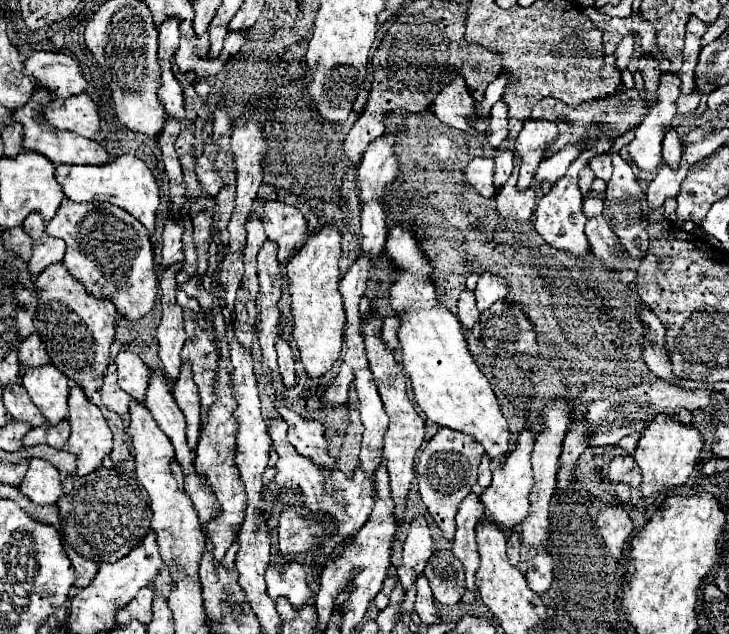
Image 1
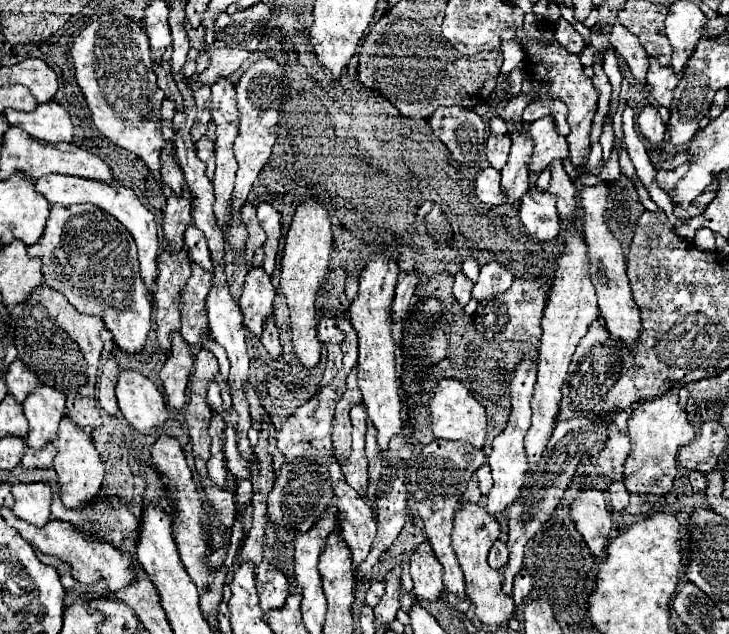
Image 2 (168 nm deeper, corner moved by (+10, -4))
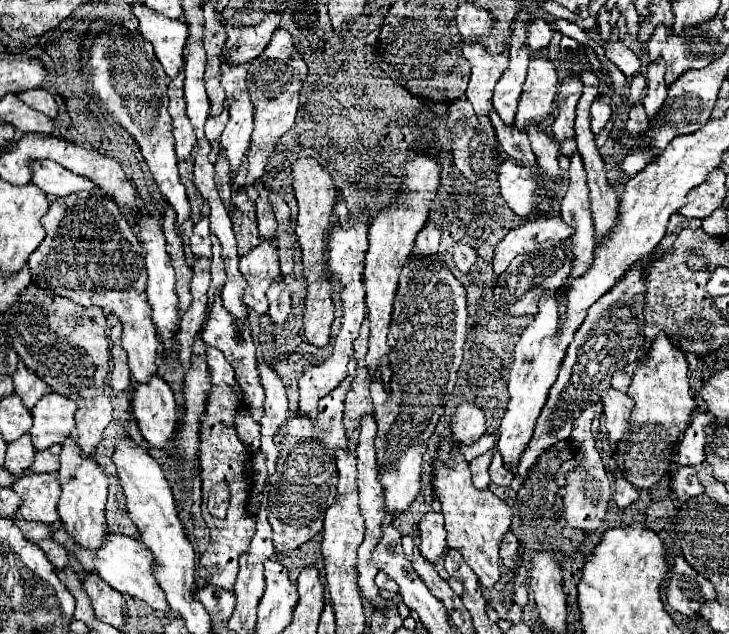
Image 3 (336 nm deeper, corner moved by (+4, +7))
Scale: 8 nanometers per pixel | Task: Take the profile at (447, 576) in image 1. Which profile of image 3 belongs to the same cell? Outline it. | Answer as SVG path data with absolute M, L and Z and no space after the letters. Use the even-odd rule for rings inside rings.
M429 511L423 515L423 519L419 521L419 529L421 529L421 553L427 561L437 563L437 559L443 555L445 551L445 523L443 523L443 515L437 511Z

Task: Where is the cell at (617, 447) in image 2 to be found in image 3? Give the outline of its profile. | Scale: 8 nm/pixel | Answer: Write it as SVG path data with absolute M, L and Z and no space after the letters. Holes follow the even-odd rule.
M607 387L601 391L601 401L603 401L605 427L609 431L609 441L615 447L629 427L629 415L633 409L633 401L627 393L621 393L613 387Z

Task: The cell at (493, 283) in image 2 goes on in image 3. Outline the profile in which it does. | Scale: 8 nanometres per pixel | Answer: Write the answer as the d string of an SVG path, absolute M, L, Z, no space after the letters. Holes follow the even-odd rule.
M561 215L543 217L537 221L525 221L521 227L511 229L511 233L507 233L507 237L495 249L495 257L493 257L495 277L499 277L517 255L535 249L543 241L567 239L571 237L571 229L573 228L561 219Z

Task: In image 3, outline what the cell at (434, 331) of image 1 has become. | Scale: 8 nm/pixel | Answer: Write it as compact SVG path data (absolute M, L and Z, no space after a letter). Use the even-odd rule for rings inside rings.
M463 403L457 407L451 421L451 435L457 443L473 445L485 433L485 415L479 407Z

